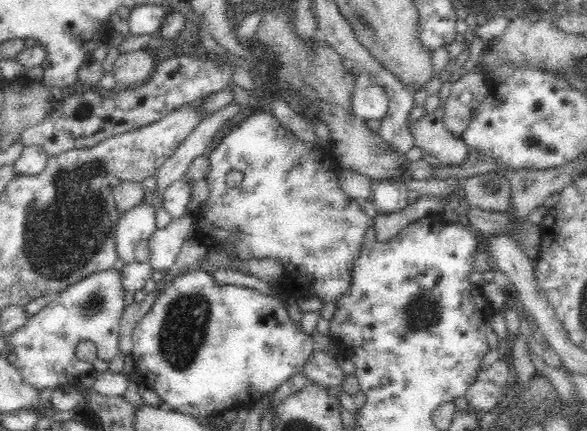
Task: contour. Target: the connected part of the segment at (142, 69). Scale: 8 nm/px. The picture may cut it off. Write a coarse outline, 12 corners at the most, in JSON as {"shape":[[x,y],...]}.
{"shape":[[152,50],[121,53],[112,76],[119,88],[142,85]]}

